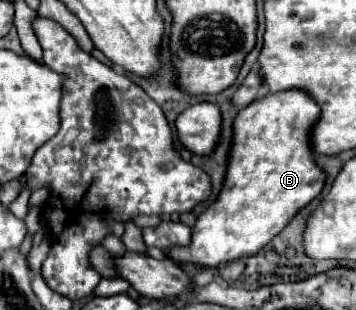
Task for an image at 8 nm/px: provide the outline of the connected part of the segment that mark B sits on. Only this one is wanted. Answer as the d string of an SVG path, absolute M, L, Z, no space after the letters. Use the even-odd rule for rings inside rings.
M281 90L257 98L249 106L241 108L233 124L235 144L231 146L225 186L219 198L197 218L189 248L171 248L167 256L175 262L189 260L201 264L203 268L217 268L219 264L257 254L273 236L277 236L289 224L289 220L293 220L293 214L303 210L313 198L321 194L327 180L327 172L315 164L313 148L309 144L309 130L313 130L317 114L317 102L309 100L305 90Z

